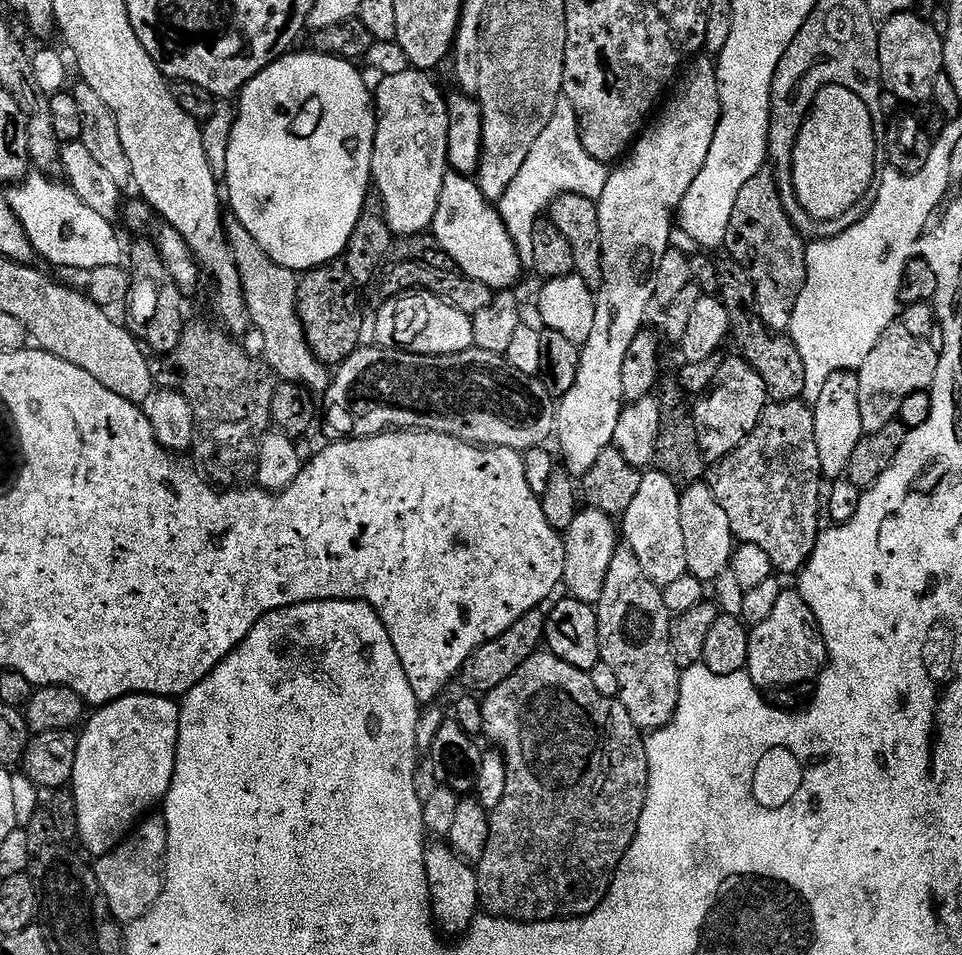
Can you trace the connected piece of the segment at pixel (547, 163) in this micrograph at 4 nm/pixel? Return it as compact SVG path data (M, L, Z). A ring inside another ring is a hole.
M561 98L556 104L554 118L550 118L550 123L546 125L546 130L542 130L538 142L534 142L522 170L518 170L514 182L510 182L506 194L502 194L498 201L500 217L506 230L510 230L510 238L525 269L534 269L530 237L541 219L540 211L543 208L545 211L552 201L566 194L582 194L582 198L599 201L602 190L606 190L609 171L609 165L598 162L598 158L590 158L590 154L586 154L586 146L582 146L580 137L580 120L576 116L574 106L569 100Z

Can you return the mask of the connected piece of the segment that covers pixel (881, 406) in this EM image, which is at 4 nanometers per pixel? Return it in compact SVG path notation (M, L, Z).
M893 324L893 328L881 334L880 341L865 354L858 367L858 402L865 433L882 430L882 426L899 417L902 402L906 402L910 394L929 391L936 382L940 354L928 340L914 338L903 324Z

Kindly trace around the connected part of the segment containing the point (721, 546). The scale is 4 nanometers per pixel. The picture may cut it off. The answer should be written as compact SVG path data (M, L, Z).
M708 482L687 485L680 493L682 510L682 538L686 538L688 575L705 582L715 582L723 572L729 571L734 551L734 537L726 510L718 506L712 485Z

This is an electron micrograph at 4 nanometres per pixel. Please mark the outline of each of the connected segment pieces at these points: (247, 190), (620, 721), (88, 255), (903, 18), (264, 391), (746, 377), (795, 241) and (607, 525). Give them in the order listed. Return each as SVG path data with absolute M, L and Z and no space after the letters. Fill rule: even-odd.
M311 50L295 52L285 54L270 66L266 66L266 70L259 72L239 93L240 104L238 103L236 113L236 125L230 134L230 151L226 153L226 174L223 183L226 185L227 207L228 204L232 207L231 215L238 222L242 222L242 226L246 226L250 234L254 234L254 242L258 242L258 246L262 246L262 250L266 250L266 254L270 254L270 258L278 262L278 266L286 266L297 274L303 274L308 269L317 268L319 264L330 262L338 254L342 254L342 250L354 234L354 226L364 208L364 199L368 196L372 178L376 109L373 93L366 86L363 71L353 61L340 60L337 56L324 56Z
M541 650L536 652L502 686L494 686L483 697L481 703L483 735L493 740L495 747L504 754L506 762L506 794L502 794L502 802L491 809L488 825L490 838L486 842L486 854L475 865L480 908L489 916L523 920L525 924L546 922L547 920L575 920L578 916L589 916L592 911L606 898L608 887L616 877L616 868L622 862L626 850L636 837L638 822L642 818L642 810L646 806L648 797L648 755L644 749L646 740L642 729L636 725L634 718L626 714L626 706L622 706L619 698L598 694L591 675L574 666L570 662L562 662L553 652Z
M30 174L21 183L9 187L6 195L8 205L14 210L18 222L26 230L39 259L49 260L56 268L84 268L98 266L121 266L126 260L126 248L120 245L116 224L101 218L90 210L78 194L55 179Z
M909 10L883 21L880 28L880 78L892 96L908 104L931 101L934 78L944 71L944 37L937 34L927 19Z
M189 323L185 327L178 346L174 346L174 350L159 361L160 365L155 365L154 384L160 390L180 392L186 398L186 402L190 402L196 419L195 459L203 475L213 485L232 490L237 486L251 485L255 481L260 443L273 427L271 402L278 381L263 359L256 357L255 360L240 345L239 339L233 338L223 327L212 324Z
M736 354L724 359L718 374L714 374L714 382L694 404L698 442L705 460L719 462L738 450L738 446L742 446L742 442L746 442L746 438L758 426L769 403L766 382L762 382L754 366Z
M760 172L739 191L723 247L728 250L727 255L737 260L752 279L756 312L764 325L771 332L784 334L792 327L794 306L798 306L798 298L808 280L804 257L806 240L796 233L799 232L797 225L793 224L784 208L781 185L776 185L770 172Z
M581 507L577 511L574 522L562 533L566 550L566 570L563 587L568 588L567 595L578 602L596 605L602 598L602 586L606 586L606 573L610 570L610 558L614 558L618 547L618 524L613 517L597 508Z

